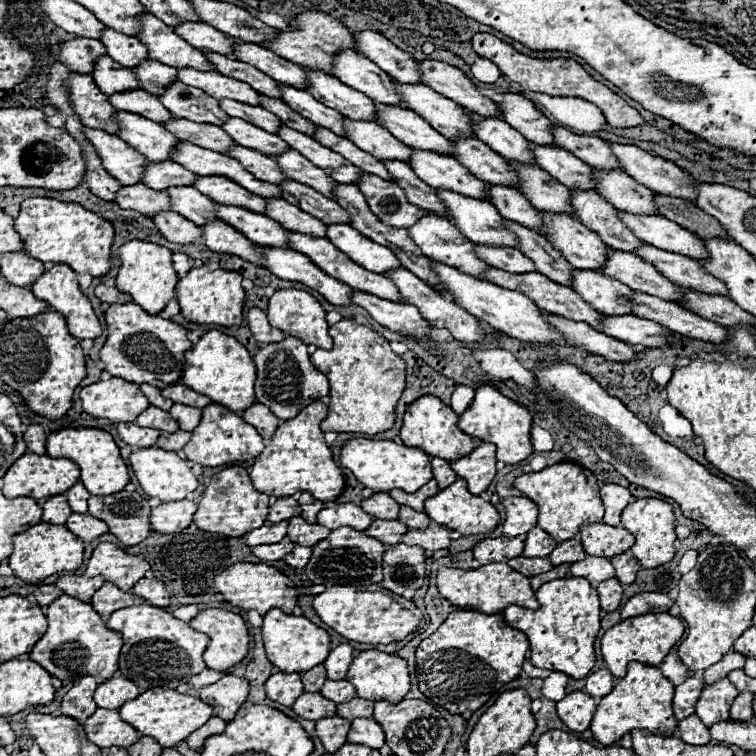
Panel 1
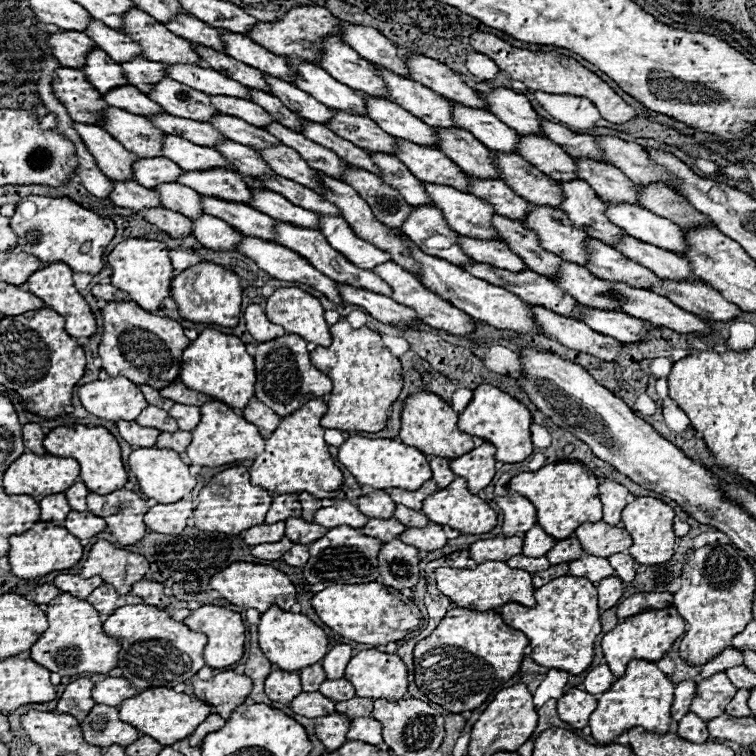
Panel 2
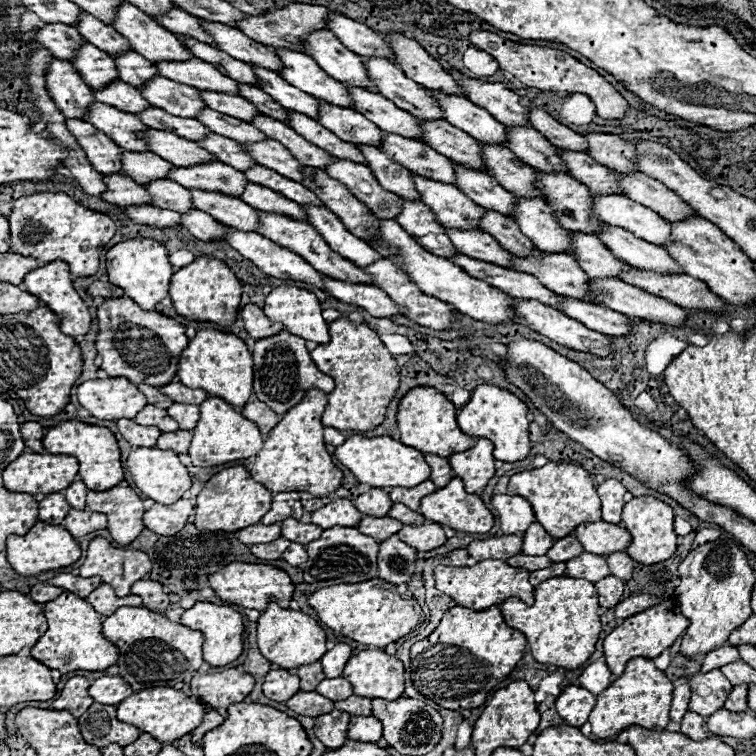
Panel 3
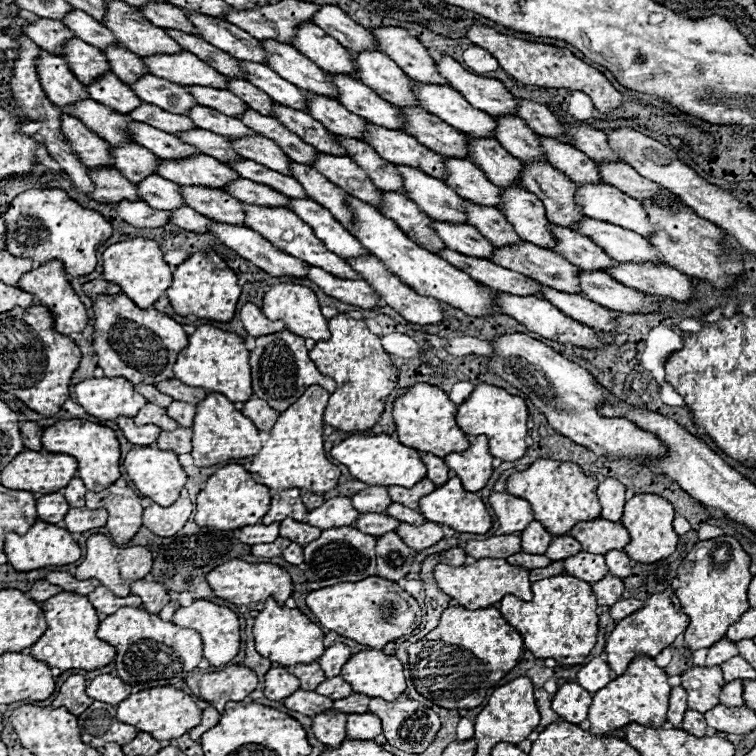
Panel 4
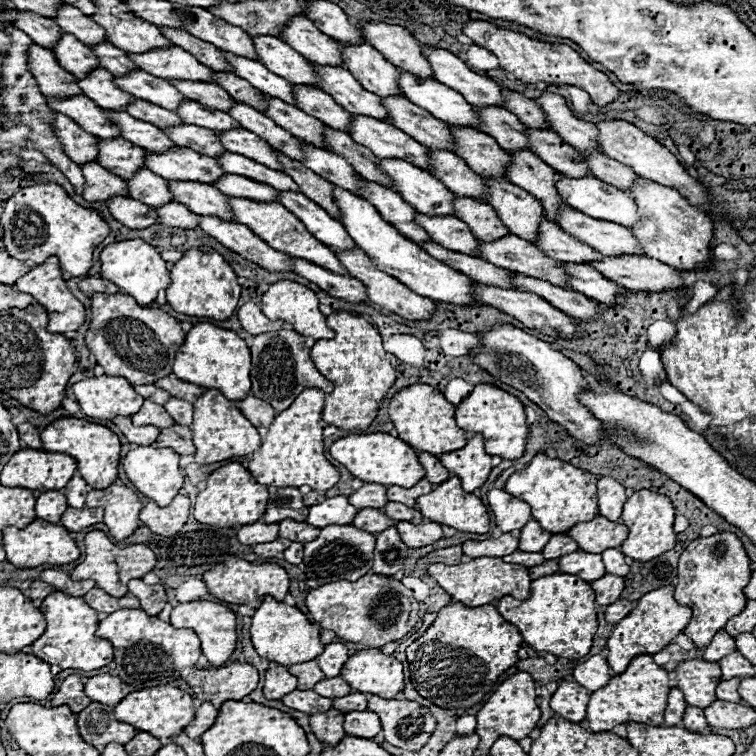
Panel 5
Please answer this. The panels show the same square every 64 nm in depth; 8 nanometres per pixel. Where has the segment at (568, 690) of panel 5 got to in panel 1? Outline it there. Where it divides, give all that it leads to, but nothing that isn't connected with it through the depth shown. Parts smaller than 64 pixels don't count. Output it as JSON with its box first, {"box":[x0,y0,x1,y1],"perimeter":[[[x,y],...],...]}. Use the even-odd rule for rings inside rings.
{"box":[556,692,596,732],"perimeter":[[[572,692],[568,696],[564,696],[558,704],[556,704],[558,716],[560,720],[576,730],[576,732],[584,732],[588,730],[594,710],[596,710],[596,700],[584,692]]]}

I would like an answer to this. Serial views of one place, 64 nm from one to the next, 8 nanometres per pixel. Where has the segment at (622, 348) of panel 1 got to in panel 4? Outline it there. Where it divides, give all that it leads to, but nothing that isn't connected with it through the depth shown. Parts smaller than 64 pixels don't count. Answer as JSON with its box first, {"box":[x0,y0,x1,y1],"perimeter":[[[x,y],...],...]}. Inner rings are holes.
{"box":[496,292,602,350],"perimeter":[[[496,292],[496,304],[504,314],[516,318],[528,330],[538,332],[540,336],[544,336],[548,340],[556,340],[560,344],[572,344],[572,346],[578,346],[578,348],[590,348],[590,350],[596,350],[596,348],[602,346],[600,336],[592,328],[568,318],[558,308],[554,308],[548,300],[540,300],[540,298],[534,298],[534,296],[512,296],[512,294],[506,294],[506,292]]]}

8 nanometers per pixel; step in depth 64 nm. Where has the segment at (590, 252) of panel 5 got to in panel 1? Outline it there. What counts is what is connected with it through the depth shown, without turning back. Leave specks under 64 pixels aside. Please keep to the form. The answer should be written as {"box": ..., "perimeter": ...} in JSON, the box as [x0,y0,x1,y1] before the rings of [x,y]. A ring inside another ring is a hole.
{"box":[600,250,682,304],"perimeter":[[[610,250],[608,260],[600,272],[614,280],[620,280],[632,290],[646,292],[650,296],[658,296],[662,300],[670,300],[676,304],[680,304],[678,300],[682,300],[682,292],[678,292],[678,286],[674,282],[662,276],[652,264],[630,252]]]}

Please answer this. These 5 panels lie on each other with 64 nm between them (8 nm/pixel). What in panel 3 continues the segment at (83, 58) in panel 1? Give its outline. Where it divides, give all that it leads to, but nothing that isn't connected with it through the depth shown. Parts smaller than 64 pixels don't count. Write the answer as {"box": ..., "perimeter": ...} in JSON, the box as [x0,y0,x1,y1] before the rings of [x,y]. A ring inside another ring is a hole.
{"box":[36,24,86,62],"perimeter":[[[46,24],[38,30],[36,40],[52,52],[54,58],[74,62],[74,52],[78,52],[78,44],[86,44],[82,36],[78,36],[76,28],[64,24]]]}

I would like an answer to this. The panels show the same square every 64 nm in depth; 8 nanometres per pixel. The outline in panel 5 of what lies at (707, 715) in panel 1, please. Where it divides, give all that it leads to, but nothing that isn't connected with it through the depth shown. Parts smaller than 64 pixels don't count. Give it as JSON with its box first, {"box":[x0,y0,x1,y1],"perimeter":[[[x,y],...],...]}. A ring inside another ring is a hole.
{"box":[676,660,722,710],"perimeter":[[[688,660],[678,666],[676,678],[678,688],[686,696],[688,706],[698,706],[704,710],[716,700],[714,688],[718,686],[718,680],[722,680],[722,672],[718,662]]]}

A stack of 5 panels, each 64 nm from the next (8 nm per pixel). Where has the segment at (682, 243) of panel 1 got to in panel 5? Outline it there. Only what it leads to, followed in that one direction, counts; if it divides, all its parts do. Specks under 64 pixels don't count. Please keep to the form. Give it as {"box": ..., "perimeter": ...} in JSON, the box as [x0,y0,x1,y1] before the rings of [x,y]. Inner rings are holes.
{"box":[556,174,638,228],"perimeter":[[[558,174],[556,188],[574,210],[586,216],[616,222],[626,228],[638,224],[634,198],[598,178],[566,178]]]}

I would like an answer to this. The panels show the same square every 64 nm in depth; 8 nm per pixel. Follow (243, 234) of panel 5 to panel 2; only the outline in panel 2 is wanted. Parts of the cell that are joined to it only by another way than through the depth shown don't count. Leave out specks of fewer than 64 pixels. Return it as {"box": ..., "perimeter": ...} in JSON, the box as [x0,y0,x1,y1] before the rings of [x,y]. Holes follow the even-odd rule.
{"box":[240,236,340,304],"perimeter":[[[244,236],[240,244],[240,252],[248,258],[252,258],[264,272],[278,280],[288,280],[288,282],[302,282],[308,286],[314,286],[318,292],[322,292],[328,300],[340,304],[340,292],[338,292],[338,282],[332,278],[324,276],[318,272],[304,256],[276,244],[276,242],[266,242],[258,238]]]}

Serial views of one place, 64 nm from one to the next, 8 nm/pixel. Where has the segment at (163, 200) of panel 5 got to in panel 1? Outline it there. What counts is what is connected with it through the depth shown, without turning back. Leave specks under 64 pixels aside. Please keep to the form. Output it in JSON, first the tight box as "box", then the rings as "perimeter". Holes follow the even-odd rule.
{"box":[168,188,220,226],"perimeter":[[[168,188],[168,194],[172,198],[172,210],[186,216],[186,220],[194,220],[198,226],[220,220],[214,212],[214,202],[196,188]]]}

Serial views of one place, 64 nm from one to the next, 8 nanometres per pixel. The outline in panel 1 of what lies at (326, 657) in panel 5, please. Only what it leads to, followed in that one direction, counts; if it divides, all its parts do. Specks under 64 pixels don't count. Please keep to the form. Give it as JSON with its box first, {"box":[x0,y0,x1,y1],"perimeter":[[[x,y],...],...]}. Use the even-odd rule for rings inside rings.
{"box":[324,644,354,680],"perimeter":[[[340,644],[336,648],[332,648],[330,656],[326,658],[324,666],[328,670],[328,678],[330,680],[344,680],[346,678],[346,672],[352,664],[354,656],[352,656],[352,646],[348,644]]]}

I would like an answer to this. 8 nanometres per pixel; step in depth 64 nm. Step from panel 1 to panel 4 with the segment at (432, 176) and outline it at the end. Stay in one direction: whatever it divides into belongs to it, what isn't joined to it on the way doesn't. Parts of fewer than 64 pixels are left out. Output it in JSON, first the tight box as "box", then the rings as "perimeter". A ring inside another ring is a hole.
{"box":[366,124,446,180],"perimeter":[[[368,124],[366,144],[370,144],[384,160],[392,164],[402,164],[410,168],[418,168],[420,172],[434,176],[438,180],[446,180],[444,158],[426,146],[422,146],[416,138],[406,132],[392,132],[388,128],[380,128],[376,124]]]}

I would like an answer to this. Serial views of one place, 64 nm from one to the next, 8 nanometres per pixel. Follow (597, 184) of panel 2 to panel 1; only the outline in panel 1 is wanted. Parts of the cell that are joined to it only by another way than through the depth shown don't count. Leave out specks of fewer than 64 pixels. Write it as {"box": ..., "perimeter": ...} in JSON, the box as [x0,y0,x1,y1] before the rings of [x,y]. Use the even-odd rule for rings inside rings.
{"box":[596,170,662,216],"perimeter":[[[596,170],[598,178],[598,194],[606,198],[614,208],[622,212],[634,214],[648,214],[648,216],[662,216],[654,204],[654,194],[646,186],[632,180],[626,172],[600,172]]]}

